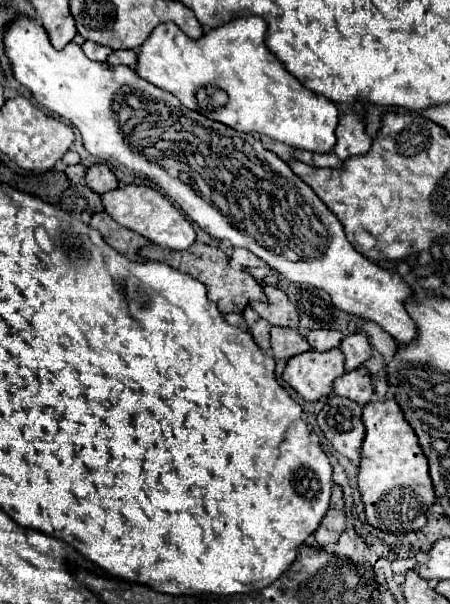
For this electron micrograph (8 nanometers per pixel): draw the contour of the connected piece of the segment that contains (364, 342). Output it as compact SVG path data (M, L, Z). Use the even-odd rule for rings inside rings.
M352 334L352 336L346 336L340 344L340 350L342 354L346 356L346 370L354 370L358 366L362 366L370 354L372 354L372 348L370 348L370 342L364 334Z

